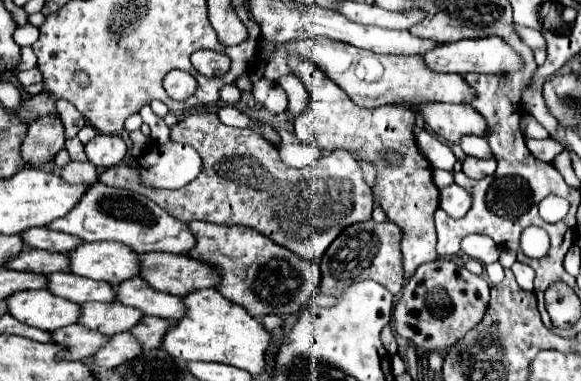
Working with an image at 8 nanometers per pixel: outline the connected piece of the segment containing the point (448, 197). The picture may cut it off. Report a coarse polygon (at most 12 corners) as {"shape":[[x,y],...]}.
{"shape":[[455,183],[441,189],[439,207],[453,219],[471,209],[471,195]]}

